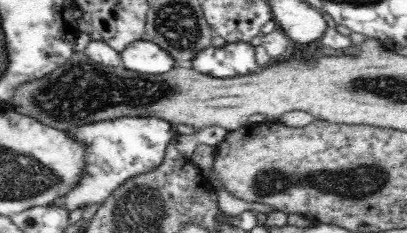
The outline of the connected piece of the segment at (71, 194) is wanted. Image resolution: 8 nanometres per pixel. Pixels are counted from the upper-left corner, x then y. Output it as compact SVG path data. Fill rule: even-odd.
M117 117L83 125L66 132L84 148L84 171L80 181L50 205L60 206L68 213L76 209L101 206L123 183L130 178L152 172L163 162L167 145L178 136L175 126L158 117Z

